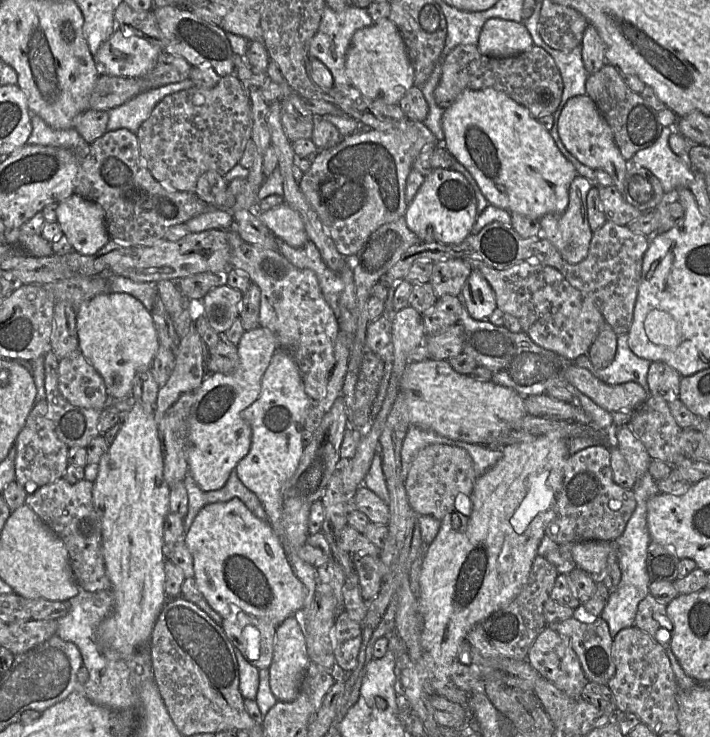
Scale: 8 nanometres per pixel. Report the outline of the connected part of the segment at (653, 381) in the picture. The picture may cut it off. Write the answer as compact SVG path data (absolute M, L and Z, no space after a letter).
M651 361L647 372L650 395L671 402L679 397L681 375L660 361Z

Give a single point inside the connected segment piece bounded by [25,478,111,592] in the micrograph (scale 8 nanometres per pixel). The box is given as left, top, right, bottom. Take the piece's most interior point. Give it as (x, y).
(67, 509)

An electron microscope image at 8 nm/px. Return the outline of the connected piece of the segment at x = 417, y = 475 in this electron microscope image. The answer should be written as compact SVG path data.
M433 444L421 449L414 457L407 479L404 482L409 504L416 515L430 516L441 521L446 514L455 512L455 504L459 506L464 498L469 497L473 491L474 483L477 479L471 456L460 447Z

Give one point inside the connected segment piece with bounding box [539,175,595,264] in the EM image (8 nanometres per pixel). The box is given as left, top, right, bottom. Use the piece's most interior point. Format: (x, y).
(570, 232)

